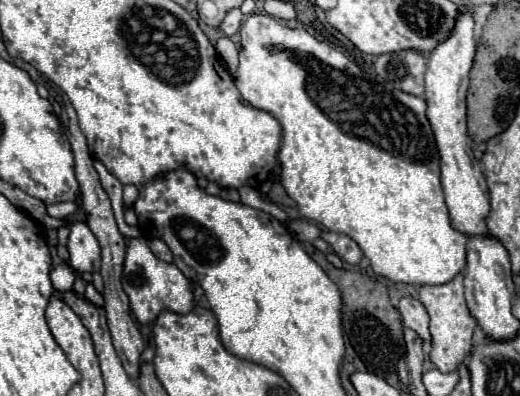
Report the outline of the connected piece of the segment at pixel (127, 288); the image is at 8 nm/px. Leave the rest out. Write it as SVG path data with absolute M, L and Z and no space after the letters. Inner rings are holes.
M134 238L128 242L124 270L122 270L122 288L128 294L132 314L140 324L154 322L162 310L170 310L174 314L186 314L194 308L194 294L190 280L174 264L158 260L148 248L144 238Z

